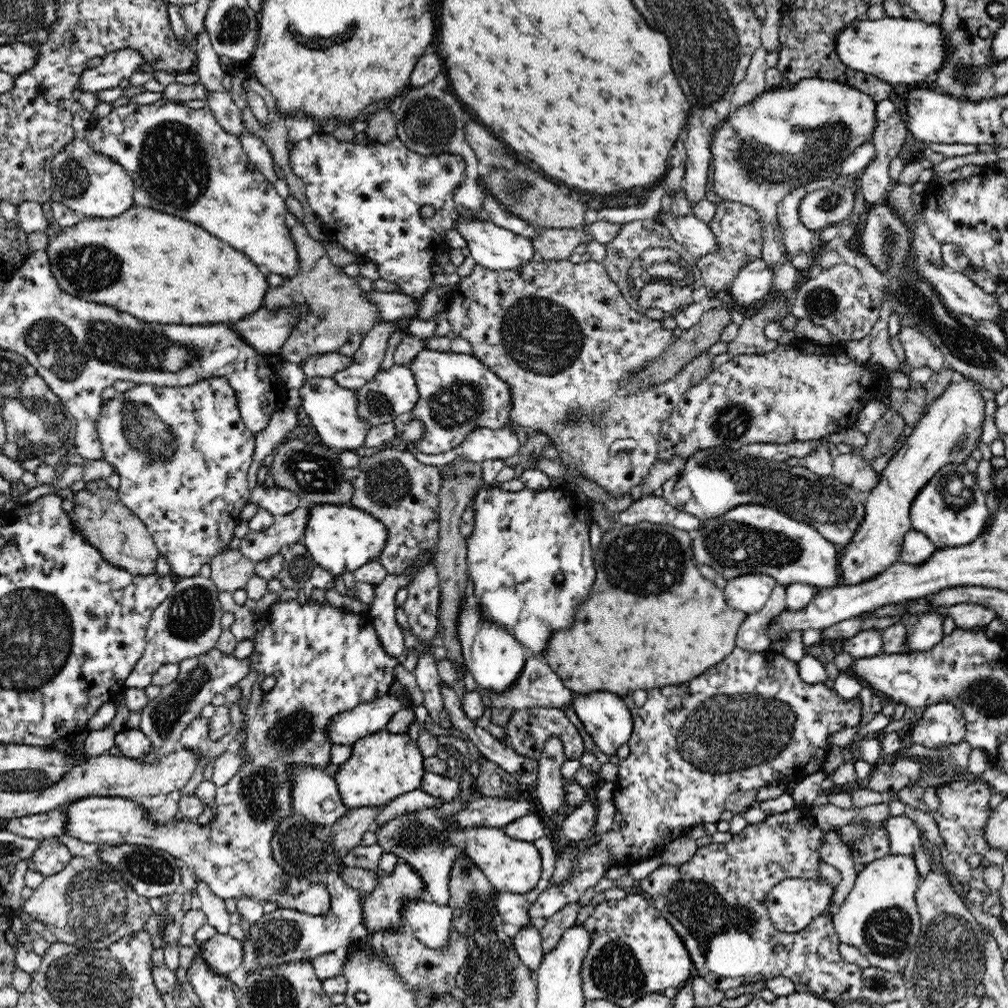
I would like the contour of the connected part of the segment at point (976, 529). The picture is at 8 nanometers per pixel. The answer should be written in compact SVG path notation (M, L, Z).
M946 464L918 492L910 508L912 528L925 534L937 549L954 548L974 542L983 533L990 512L986 494L964 464Z

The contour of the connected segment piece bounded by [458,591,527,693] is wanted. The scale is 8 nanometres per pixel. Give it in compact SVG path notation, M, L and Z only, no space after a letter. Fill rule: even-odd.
M473 593L466 594L466 604L459 616L459 640L465 668L472 673L477 685L494 693L507 692L519 679L526 665L524 648L508 631L484 618L473 600Z

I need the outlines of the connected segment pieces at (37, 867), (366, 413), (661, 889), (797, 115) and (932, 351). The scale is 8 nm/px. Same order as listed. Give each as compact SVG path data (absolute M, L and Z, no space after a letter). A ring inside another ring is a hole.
M46 839L39 841L27 863L30 869L40 872L44 877L49 877L68 866L72 857L66 845L55 839Z
M394 365L388 370L380 371L370 382L366 382L362 388L356 389L358 393L358 415L371 423L371 427L393 422L400 414L406 414L414 410L418 404L418 387L412 371L405 366Z
M796 806L782 814L768 814L764 821L747 824L738 835L726 843L710 843L698 848L698 852L690 858L690 862L682 866L662 864L650 875L638 880L640 888L650 896L652 904L658 908L664 918L684 941L692 964L698 976L705 978L715 989L728 990L736 984L752 984L766 982L784 976L795 984L806 984L808 992L823 997L835 1004L861 1000L863 976L857 964L848 963L840 955L839 936L836 934L833 919L829 916L818 916L804 930L784 933L776 930L768 916L767 894L778 882L786 878L821 879L818 865L823 863L819 848L825 831L817 827L808 813L808 809ZM734 934L742 936L742 940L750 938L764 944L732 944Z
M806 78L792 86L768 88L754 102L736 108L714 130L711 150L714 168L714 192L724 201L741 203L754 209L762 225L761 259L774 271L770 293L794 293L801 273L796 270L786 253L785 230L779 224L778 205L792 191L814 179L840 175L844 160L863 144L873 141L876 123L877 102L870 95L851 86L821 78Z
M900 326L898 332L899 341L904 348L907 362L913 368L932 368L933 372L938 372L944 368L945 358L943 352L930 342L930 339L921 330L913 326Z

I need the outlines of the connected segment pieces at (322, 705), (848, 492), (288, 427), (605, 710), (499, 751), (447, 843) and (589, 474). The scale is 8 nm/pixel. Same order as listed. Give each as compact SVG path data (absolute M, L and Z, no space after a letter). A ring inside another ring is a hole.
M308 598L305 604L299 604L296 599L290 599L286 602L276 603L271 609L261 616L262 619L262 628L260 632L256 634L256 638L253 639L254 642L254 652L248 658L250 658L249 672L256 672L258 679L254 682L253 690L250 692L250 700L246 704L243 712L243 729L235 736L234 738L234 749L239 749L239 746L243 748L242 755L240 751L236 751L240 756L243 764L240 768L240 772L236 776L232 777L224 786L217 787L216 793L214 796L215 806L216 806L216 818L213 821L210 821L208 824L200 825L196 821L186 821L186 819L177 820L175 817L170 819L166 824L158 824L150 813L144 809L144 805L140 805L137 799L127 799L124 797L114 797L114 796L88 796L88 798L82 798L82 800L76 800L72 804L66 804L62 806L62 811L66 811L66 817L68 817L68 822L66 822L66 832L72 836L72 838L79 838L88 844L103 844L109 845L110 847L119 847L123 844L139 844L140 846L147 846L148 848L157 848L158 850L165 850L168 854L175 856L180 863L184 864L190 870L192 874L196 876L197 880L205 882L210 890L219 898L222 898L224 901L230 899L237 899L243 896L244 898L256 898L262 899L266 903L276 903L279 908L282 909L293 909L300 913L306 913L312 915L313 917L324 916L324 914L330 912L332 909L332 902L330 893L326 889L326 885L322 883L309 883L307 887L303 887L301 893L296 894L296 896L288 893L285 886L288 886L288 877L286 870L282 868L276 861L274 861L274 855L272 855L272 834L276 832L276 824L280 820L288 819L288 816L294 811L292 808L292 781L290 781L291 774L289 771L293 770L295 765L316 765L316 767L322 767L330 777L334 777L339 774L338 764L332 764L330 762L330 748L332 748L332 741L328 739L328 724L332 720L332 716L352 710L360 704L366 702L373 702L376 698L381 698L385 696L389 689L392 687L392 684L395 682L394 668L399 664L397 658L393 658L388 655L384 648L382 647L379 636L372 632L372 626L366 624L364 618L358 618L358 614L352 611L345 609L344 607L334 607L328 602L317 603ZM267 676L274 676L276 678L276 686L272 688L268 694L263 695L260 688L261 683L265 680Z
M706 448L686 458L678 475L686 484L692 498L684 504L684 511L700 519L716 518L740 504L761 504L812 525L840 551L852 542L864 516L864 497L853 487L840 482L833 474L822 477L806 467L789 466L786 461L762 460L729 448Z
M284 407L280 412L274 412L266 429L255 434L254 456L248 470L248 487L250 491L257 484L257 471L262 460L272 450L287 440L287 435L293 431L298 424L298 417L291 407Z
M610 692L580 693L575 694L574 701L571 705L581 720L586 732L590 734L595 745L605 755L616 755L618 748L630 740L632 730L634 730L632 715L630 715L630 710L626 707L623 699Z
M444 682L440 683L440 693L451 718L451 724L470 738L473 751L479 751L487 760L498 764L503 770L512 774L519 783L536 784L539 765L536 760L517 754L490 732L476 725L468 718L466 711L459 705L460 695Z
M422 808L372 829L378 835L376 844L382 846L384 852L394 854L397 863L408 863L418 871L424 881L424 890L430 892L435 904L449 902L449 878L453 862L458 857L472 859L499 892L526 895L536 888L542 874L542 856L533 842L510 838L496 827L459 828L449 822L450 817L438 817L436 808Z
M543 260L542 262L531 261L512 270L488 270L476 263L472 269L472 274L461 278L460 284L451 292L451 304L446 310L448 321L450 321L451 334L456 332L460 338L468 340L472 345L472 355L480 362L484 363L490 370L493 370L500 379L510 385L512 391L512 410L510 412L510 420L520 427L527 427L528 430L544 433L554 441L558 459L567 468L576 469L582 472L588 480L600 485L602 489L606 489L610 495L631 496L635 490L635 486L642 484L649 470L654 466L657 460L657 452L659 447L659 434L662 429L663 422L667 420L674 410L677 402L680 402L682 395L698 381L702 380L709 374L710 362L714 356L708 354L707 351L688 360L682 370L668 382L664 384L652 384L650 388L642 388L631 392L631 388L627 386L627 378L634 372L644 368L649 362L658 358L665 352L665 348L673 342L671 340L672 330L662 327L660 320L672 317L673 313L663 312L658 308L646 308L646 312L634 310L628 301L624 298L619 287L610 279L605 266L595 260L587 262L572 263L569 260L560 260L560 262L550 262Z

